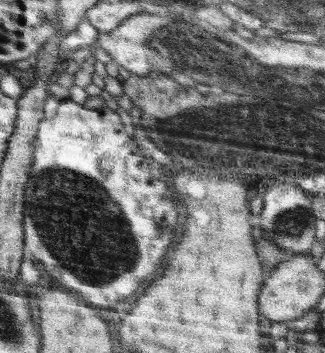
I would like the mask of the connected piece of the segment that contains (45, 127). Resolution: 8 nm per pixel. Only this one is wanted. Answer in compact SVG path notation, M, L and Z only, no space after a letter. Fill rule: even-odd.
M71 99L61 102L57 114L41 120L37 129L33 170L24 188L24 258L34 259L51 274L54 282L64 284L65 290L83 294L81 298L93 306L117 304L143 278L151 276L171 246L165 244L165 232L159 222L167 220L173 230L179 226L175 190L151 177L148 159L137 150L135 143L125 132L117 112L109 108L95 110ZM103 163L110 164L109 174L101 174L99 165Z

